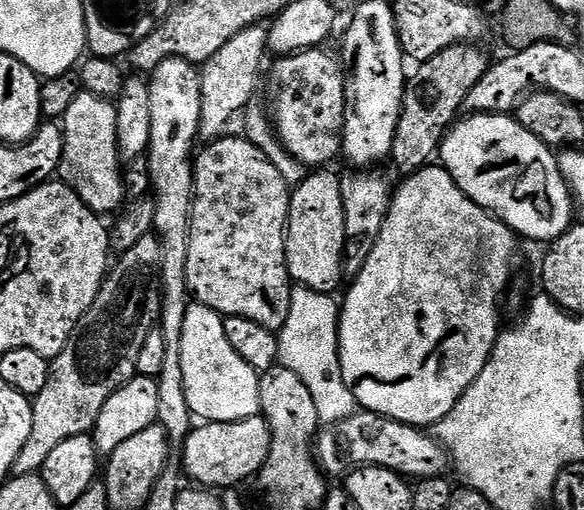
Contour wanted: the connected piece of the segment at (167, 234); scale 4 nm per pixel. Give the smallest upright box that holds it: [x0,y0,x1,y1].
[148,59,202,444]

